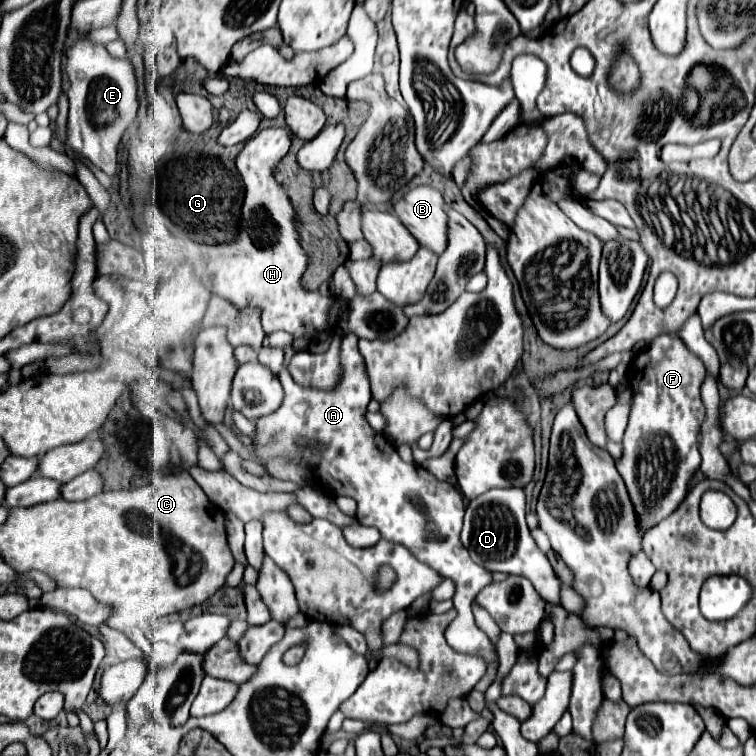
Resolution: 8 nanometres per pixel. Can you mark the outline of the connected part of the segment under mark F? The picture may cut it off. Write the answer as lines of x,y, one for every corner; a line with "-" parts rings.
677,335
653,339
649,347
635,355
627,371
633,403
617,471
625,479
641,525
647,529
655,527
681,505
687,495
687,483
701,465
697,437
705,419
705,405
699,391
705,377
707,369
703,361

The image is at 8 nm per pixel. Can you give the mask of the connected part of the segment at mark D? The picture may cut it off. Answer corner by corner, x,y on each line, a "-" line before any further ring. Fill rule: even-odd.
519,487
491,489
487,493
475,497
467,505
461,541
477,565
485,567
487,571
523,575
533,583
535,591
545,601
551,601
551,603
561,601
559,599
561,581
555,575
545,553
533,541
529,527
525,523
525,493
523,493
523,489
519,489

